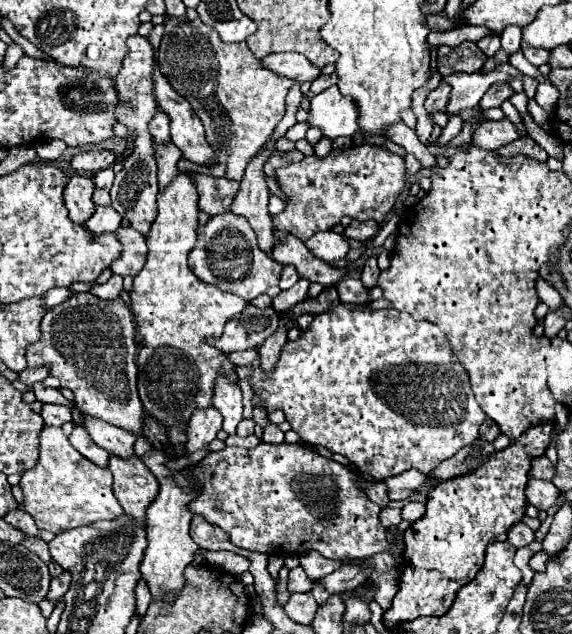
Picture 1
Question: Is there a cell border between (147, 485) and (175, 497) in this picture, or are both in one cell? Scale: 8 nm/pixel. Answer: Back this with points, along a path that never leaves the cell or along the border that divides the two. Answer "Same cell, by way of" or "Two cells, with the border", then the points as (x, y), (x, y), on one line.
Two cells, with the border (141, 458), (145, 466), (151, 469), (153, 476), (155, 476), (159, 483), (159, 494), (157, 494), (157, 497), (147, 508), (145, 524)

